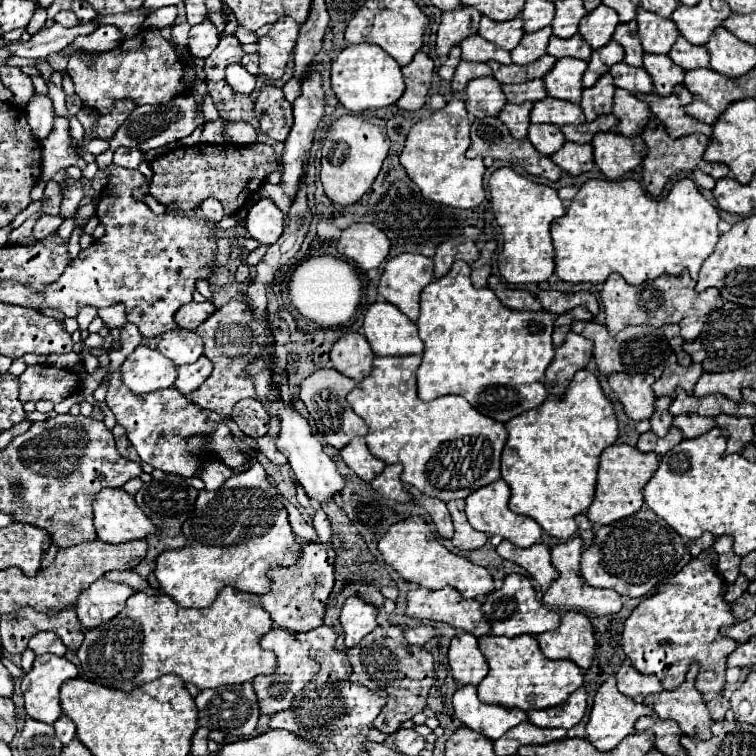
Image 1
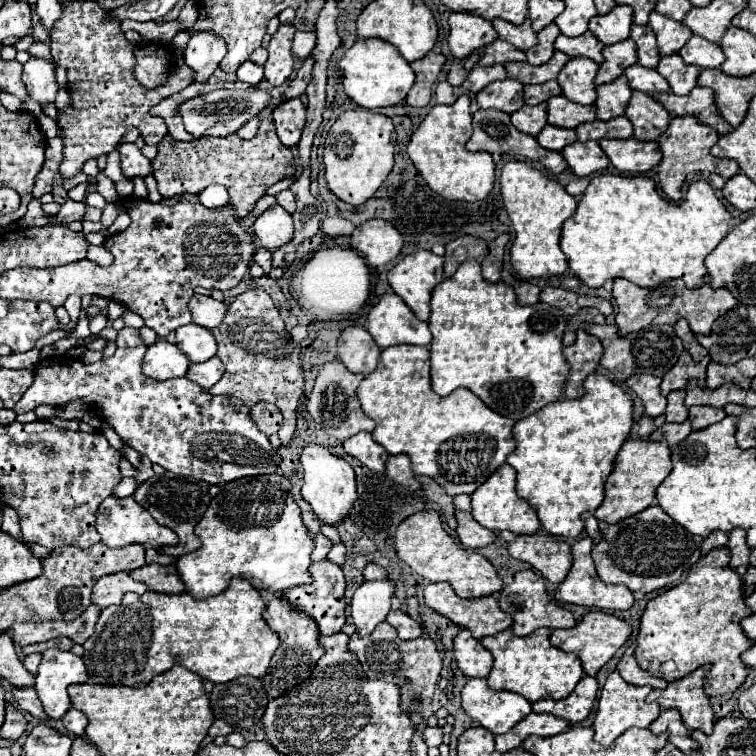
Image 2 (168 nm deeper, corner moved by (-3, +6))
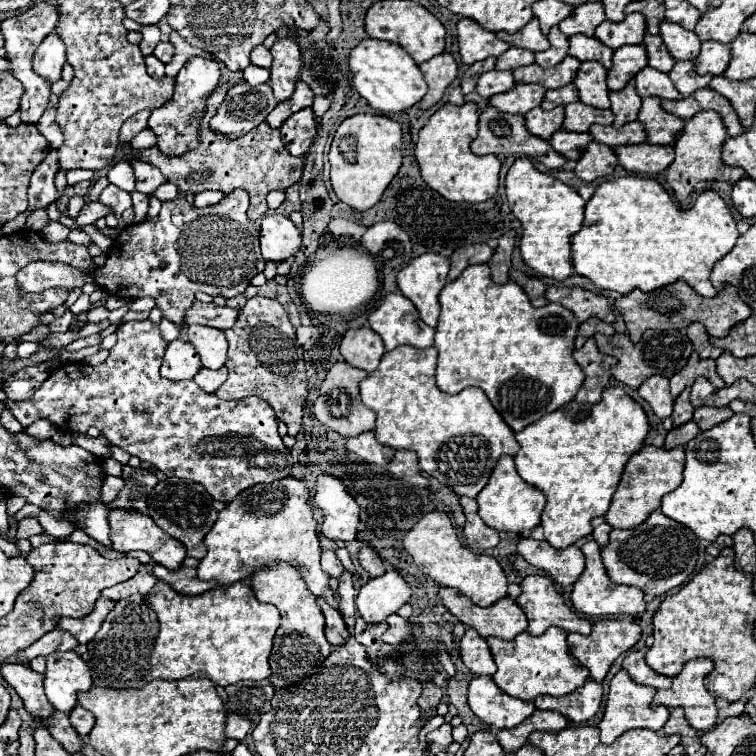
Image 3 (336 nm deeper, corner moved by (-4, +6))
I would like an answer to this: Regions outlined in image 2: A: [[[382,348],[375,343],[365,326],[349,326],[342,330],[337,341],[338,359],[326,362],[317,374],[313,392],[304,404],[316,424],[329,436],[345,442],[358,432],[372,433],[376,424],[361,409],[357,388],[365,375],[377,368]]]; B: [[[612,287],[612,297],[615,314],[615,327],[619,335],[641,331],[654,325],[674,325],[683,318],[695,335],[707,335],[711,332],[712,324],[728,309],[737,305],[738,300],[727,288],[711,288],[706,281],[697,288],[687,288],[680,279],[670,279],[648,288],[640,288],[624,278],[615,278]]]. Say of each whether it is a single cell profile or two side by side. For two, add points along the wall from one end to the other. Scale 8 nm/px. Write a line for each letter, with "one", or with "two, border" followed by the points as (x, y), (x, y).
A: two, border (338, 358), (350, 371), (360, 372), (364, 375)
B: one

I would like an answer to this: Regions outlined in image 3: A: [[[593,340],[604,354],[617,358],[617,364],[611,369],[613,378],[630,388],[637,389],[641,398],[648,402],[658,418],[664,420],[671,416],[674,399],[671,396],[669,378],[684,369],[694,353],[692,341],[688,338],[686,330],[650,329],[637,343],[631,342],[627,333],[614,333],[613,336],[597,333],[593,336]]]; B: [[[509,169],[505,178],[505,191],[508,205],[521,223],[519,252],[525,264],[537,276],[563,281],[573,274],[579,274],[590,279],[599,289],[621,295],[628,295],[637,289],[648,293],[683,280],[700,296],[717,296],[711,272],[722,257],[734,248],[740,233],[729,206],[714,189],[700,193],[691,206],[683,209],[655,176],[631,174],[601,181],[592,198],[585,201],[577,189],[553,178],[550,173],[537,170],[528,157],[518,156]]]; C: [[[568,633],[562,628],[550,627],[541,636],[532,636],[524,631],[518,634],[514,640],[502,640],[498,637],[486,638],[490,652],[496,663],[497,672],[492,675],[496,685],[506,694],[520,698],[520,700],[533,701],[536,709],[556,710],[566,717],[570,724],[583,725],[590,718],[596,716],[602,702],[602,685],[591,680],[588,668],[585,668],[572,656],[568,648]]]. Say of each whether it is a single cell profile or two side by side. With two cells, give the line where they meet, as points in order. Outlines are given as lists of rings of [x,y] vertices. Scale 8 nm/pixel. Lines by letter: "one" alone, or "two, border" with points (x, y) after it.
A: two, border (668, 379), (664, 375), (650, 375), (638, 389)
B: two, border (587, 201), (584, 205), (584, 217), (581, 227), (570, 240), (570, 258), (575, 273)
C: two, border (588, 676), (581, 685), (569, 693), (563, 695), (544, 693), (532, 700)

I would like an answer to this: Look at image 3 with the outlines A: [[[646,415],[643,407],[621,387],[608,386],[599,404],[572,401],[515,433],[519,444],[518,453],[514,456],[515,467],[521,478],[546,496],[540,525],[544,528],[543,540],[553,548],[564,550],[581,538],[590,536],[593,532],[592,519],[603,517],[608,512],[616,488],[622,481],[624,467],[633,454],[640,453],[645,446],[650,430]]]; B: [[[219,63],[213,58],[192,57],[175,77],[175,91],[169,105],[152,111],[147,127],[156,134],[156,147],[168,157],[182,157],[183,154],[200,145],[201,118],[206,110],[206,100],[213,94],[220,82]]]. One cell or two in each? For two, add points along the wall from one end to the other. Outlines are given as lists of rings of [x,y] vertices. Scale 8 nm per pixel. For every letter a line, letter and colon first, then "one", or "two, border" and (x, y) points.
A: one
B: one

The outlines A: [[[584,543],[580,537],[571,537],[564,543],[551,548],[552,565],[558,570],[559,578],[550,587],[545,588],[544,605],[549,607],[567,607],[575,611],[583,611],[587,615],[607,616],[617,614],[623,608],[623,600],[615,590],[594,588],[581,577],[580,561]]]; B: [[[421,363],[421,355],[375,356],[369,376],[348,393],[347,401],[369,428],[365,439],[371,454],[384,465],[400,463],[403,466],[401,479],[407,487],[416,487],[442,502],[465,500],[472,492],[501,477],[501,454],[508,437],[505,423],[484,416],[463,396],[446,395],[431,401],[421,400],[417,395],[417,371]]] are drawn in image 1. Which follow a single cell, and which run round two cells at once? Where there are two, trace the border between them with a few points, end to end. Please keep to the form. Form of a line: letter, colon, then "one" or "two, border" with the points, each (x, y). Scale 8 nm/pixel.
A: one
B: one

